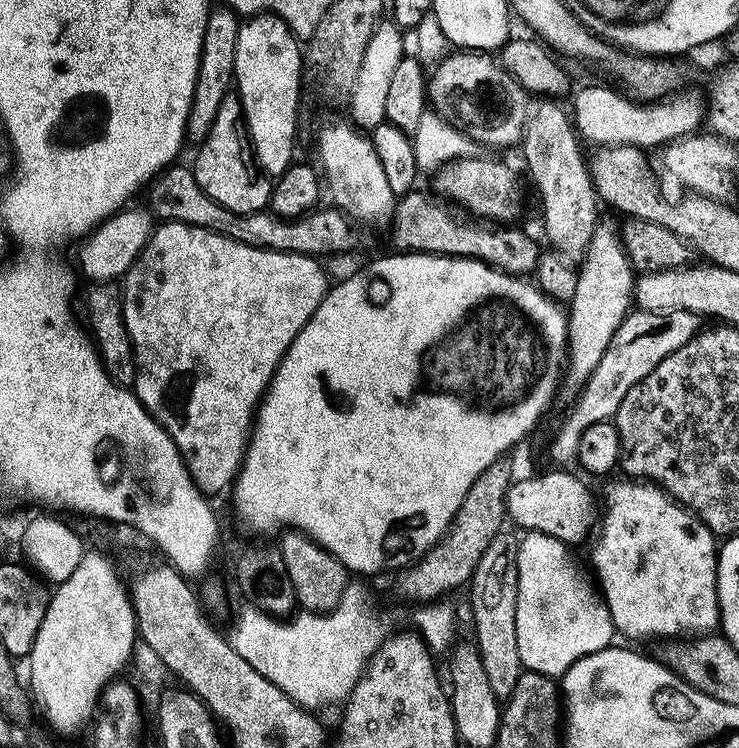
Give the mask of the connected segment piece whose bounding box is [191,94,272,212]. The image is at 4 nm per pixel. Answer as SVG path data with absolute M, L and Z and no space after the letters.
M230 94L222 98L222 106L218 106L218 114L214 117L214 126L210 126L206 139L199 141L196 152L196 164L191 165L194 178L214 202L222 202L226 210L235 212L263 212L269 207L272 199L272 184L263 171L258 170L255 156L252 154L252 140L248 137L248 127L244 121L244 111L239 96Z

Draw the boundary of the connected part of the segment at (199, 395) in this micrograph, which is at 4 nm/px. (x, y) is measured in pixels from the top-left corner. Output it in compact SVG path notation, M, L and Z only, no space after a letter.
M170 220L153 227L148 244L137 254L136 261L128 267L128 271L122 277L124 321L128 336L132 339L132 353L136 355L135 394L144 409L170 434L170 438L180 451L180 457L188 466L188 474L196 484L196 489L209 498L215 497L215 492L222 491L224 487L227 489L240 475L254 417L257 415L265 392L268 391L268 383L274 378L290 342L294 342L302 326L310 322L314 310L318 310L318 306L324 301L324 295L328 293L330 279L328 280L320 264L323 263L315 256L262 250L254 246L246 246L242 242L234 242L222 234L214 234L198 226L179 224L176 220Z

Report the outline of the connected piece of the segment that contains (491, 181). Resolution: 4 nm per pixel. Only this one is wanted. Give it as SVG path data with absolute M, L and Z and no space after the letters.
M458 159L440 165L434 172L435 195L485 222L508 226L519 221L516 219L524 212L524 188L520 185L515 170L500 160L480 159Z

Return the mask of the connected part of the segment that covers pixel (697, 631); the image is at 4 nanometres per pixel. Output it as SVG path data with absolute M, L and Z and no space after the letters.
M620 478L617 484L612 484L604 492L604 517L599 517L600 537L592 548L592 564L596 567L595 579L598 581L599 591L604 597L604 603L610 610L612 627L617 633L629 636L632 640L656 640L659 636L672 636L668 638L695 638L717 631L722 620L722 610L718 606L716 593L716 557L718 555L717 537L705 526L702 521L693 516L682 504L677 504L663 488L651 482L637 482L631 478Z

